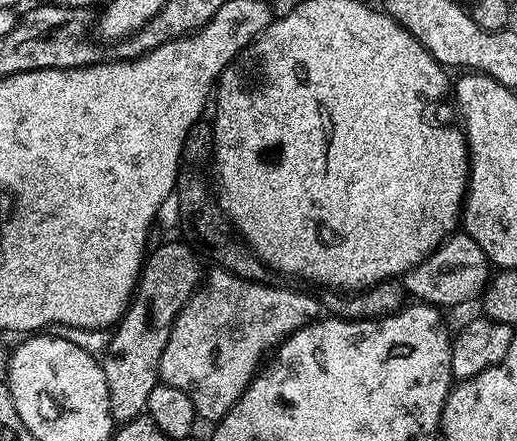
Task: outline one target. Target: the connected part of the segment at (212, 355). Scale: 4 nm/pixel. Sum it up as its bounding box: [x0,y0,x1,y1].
[159,268,322,424]

